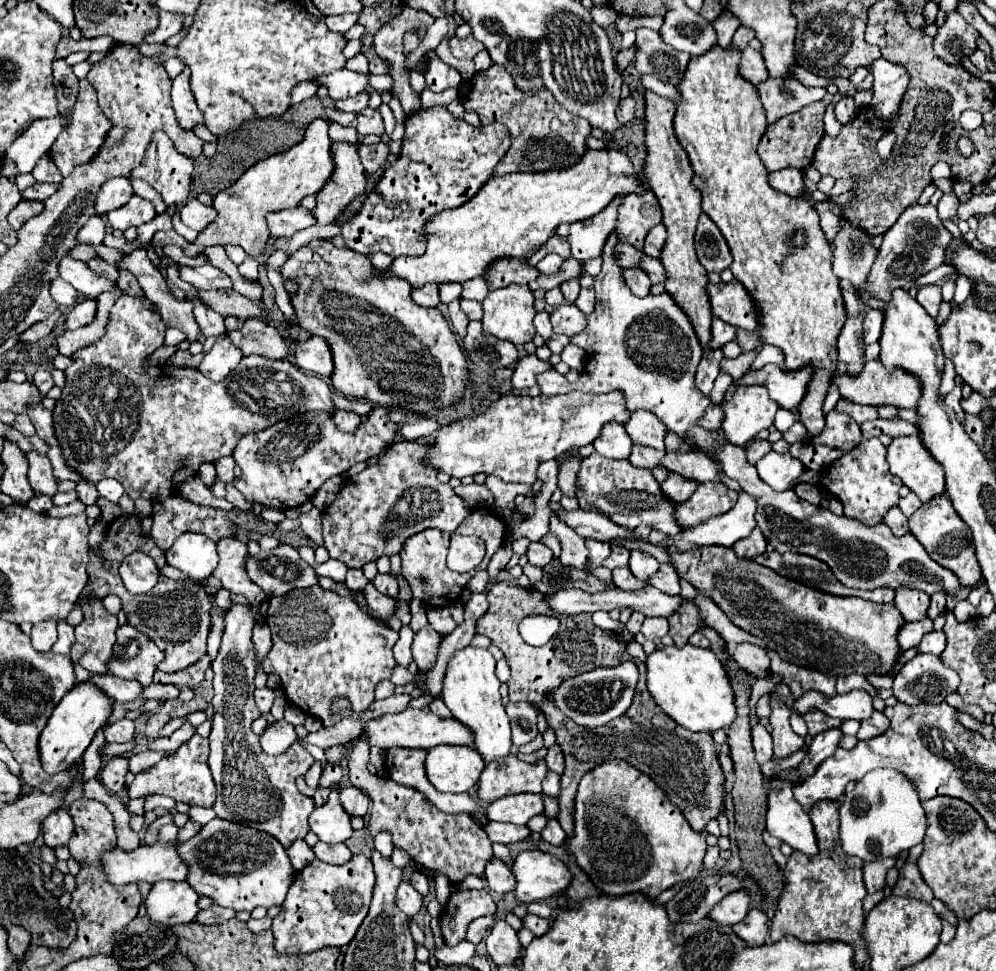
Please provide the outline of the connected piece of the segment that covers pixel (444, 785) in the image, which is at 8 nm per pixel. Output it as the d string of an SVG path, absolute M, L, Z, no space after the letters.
M438 745L428 751L426 775L430 783L444 793L466 793L470 791L486 763L474 747Z

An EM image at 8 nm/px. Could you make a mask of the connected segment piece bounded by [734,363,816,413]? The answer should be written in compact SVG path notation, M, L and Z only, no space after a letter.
M768 363L758 371L748 369L734 385L764 385L764 387L768 387L770 397L780 407L796 413L808 391L808 385L810 385L814 373L816 373L814 365L806 365L802 369L788 371L788 369L782 369L780 365Z

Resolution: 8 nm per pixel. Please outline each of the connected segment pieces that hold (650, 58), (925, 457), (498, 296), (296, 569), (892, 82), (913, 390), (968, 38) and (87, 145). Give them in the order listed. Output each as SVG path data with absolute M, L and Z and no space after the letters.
M648 27L636 29L636 43L638 43L638 57L634 61L634 67L640 73L656 75L672 85L678 85L684 77L684 71L690 63L690 55L670 49L670 45L664 43L658 31L652 31Z
M896 437L888 447L890 473L898 475L922 503L946 491L942 465L930 455L920 437Z
M510 285L504 289L494 289L482 301L484 317L482 325L496 337L512 341L514 345L524 345L536 335L534 329L534 295L530 289Z
M280 543L274 551L260 551L256 557L248 555L248 559L246 559L246 571L248 571L248 577L258 587L262 587L268 595L272 595L272 597L282 597L282 595L286 595L292 589L312 587L312 585L318 583L318 575L314 571L314 567L310 567L298 555L298 551L292 545L286 545L286 543Z
M878 59L870 67L874 75L874 97L870 109L882 121L892 121L898 117L902 97L910 83L910 73L902 65L890 63L886 59Z
M880 359L868 361L864 365L864 371L860 371L858 375L848 375L848 373L834 375L830 385L838 387L838 391L844 399L850 399L860 405L872 405L872 407L894 405L894 407L902 407L902 409L916 409L916 405L922 397L922 383L914 373L908 373L898 367L894 367L894 371L888 371Z
M958 13L946 17L946 23L934 37L934 51L948 63L960 63L964 55L972 55L980 33Z
M82 79L82 81L80 81L78 97L76 97L76 103L74 103L72 123L70 123L70 127L56 139L56 143L54 143L52 149L50 149L50 157L52 157L54 165L60 169L60 173L66 177L76 165L90 161L90 157L94 157L94 153L96 153L98 147L102 145L104 135L106 135L108 129L110 129L110 121L104 117L104 113L102 113L100 107L98 107L96 89L94 89L86 79Z

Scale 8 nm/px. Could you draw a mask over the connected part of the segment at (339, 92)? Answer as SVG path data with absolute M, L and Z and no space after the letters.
M340 69L330 75L318 77L318 83L326 85L330 89L332 99L348 99L362 91L368 91L368 87L370 87L368 77L370 77L370 73L356 73L350 69Z

